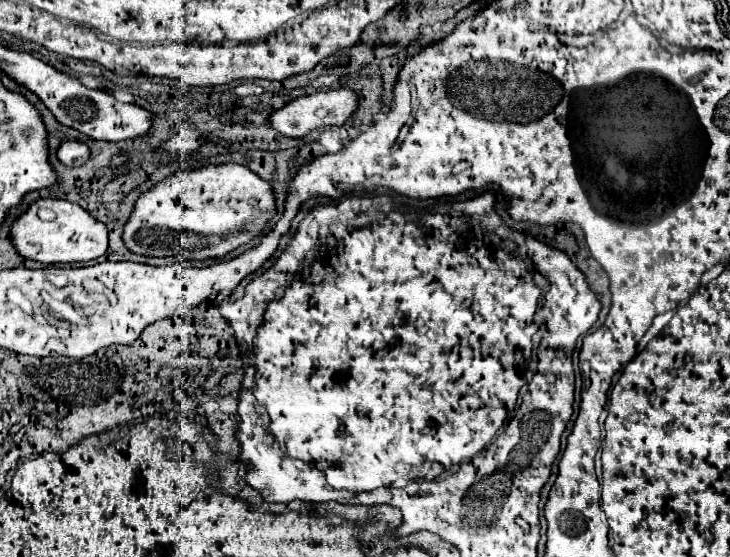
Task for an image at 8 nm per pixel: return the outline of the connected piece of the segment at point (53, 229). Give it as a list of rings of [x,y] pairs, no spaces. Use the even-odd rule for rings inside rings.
[[[40,198],[32,202],[28,210],[12,222],[10,242],[16,252],[26,260],[42,264],[74,264],[100,258],[108,248],[108,230],[100,220],[92,218],[84,208],[74,202]]]

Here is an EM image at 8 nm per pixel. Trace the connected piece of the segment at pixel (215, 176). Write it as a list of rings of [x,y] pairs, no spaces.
[[[208,164],[194,170],[176,170],[144,192],[124,224],[122,242],[130,252],[144,256],[184,256],[184,260],[220,258],[256,238],[274,214],[274,194],[268,182],[240,164]]]

